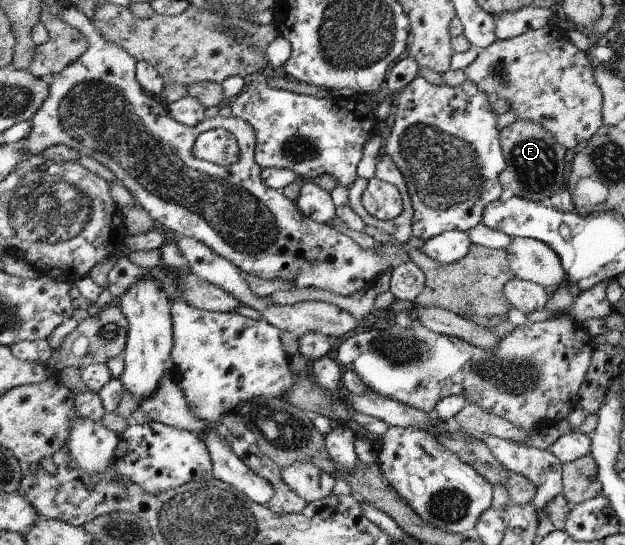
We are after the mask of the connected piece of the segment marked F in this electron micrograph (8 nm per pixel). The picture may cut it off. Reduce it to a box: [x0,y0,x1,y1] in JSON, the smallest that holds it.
[500,118,567,202]

